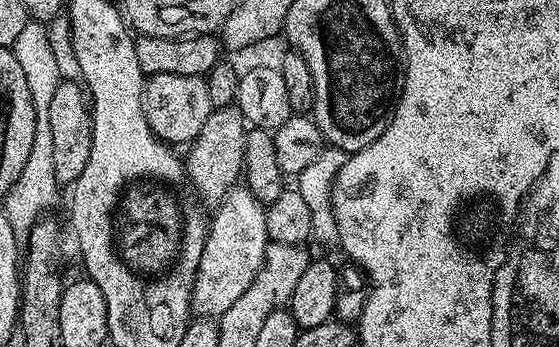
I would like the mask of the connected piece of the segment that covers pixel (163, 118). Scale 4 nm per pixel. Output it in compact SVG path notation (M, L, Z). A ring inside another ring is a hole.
M155 73L146 78L143 109L147 125L156 133L158 139L170 145L189 145L199 137L199 129L207 125L207 117L214 108L211 105L211 93L207 93L207 85L202 76Z

